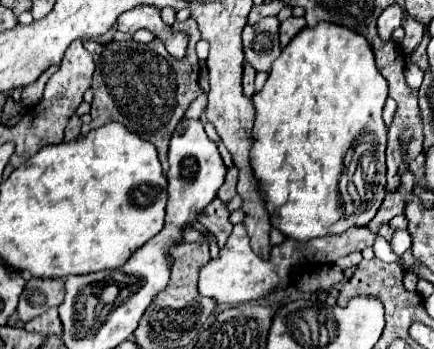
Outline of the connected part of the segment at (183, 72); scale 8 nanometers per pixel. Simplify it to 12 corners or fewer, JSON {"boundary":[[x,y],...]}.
{"boundary":[[84,40],[92,54],[92,128],[120,122],[156,146],[200,96],[196,42]]}

